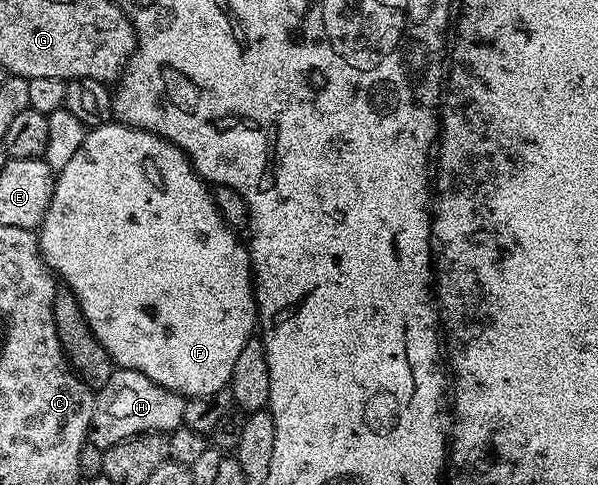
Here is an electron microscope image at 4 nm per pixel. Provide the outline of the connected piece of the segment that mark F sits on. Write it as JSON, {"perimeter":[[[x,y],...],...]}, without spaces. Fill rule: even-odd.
{"perimeter":[[[110,120],[103,126],[94,126],[86,133],[83,144],[79,144],[79,152],[75,152],[75,157],[67,163],[67,168],[56,175],[51,204],[39,227],[41,259],[60,279],[64,289],[69,290],[75,300],[79,300],[79,308],[83,308],[83,316],[91,332],[95,332],[95,340],[103,344],[114,367],[143,372],[143,376],[155,380],[155,384],[176,394],[184,394],[186,399],[212,398],[214,394],[222,393],[229,385],[239,351],[249,338],[254,337],[256,330],[253,329],[258,329],[259,326],[253,267],[249,265],[246,243],[237,238],[240,237],[225,223],[223,216],[219,216],[219,208],[215,208],[213,195],[205,179],[195,173],[188,156],[175,143],[168,142],[159,134],[134,126],[124,126],[116,120]]]}

